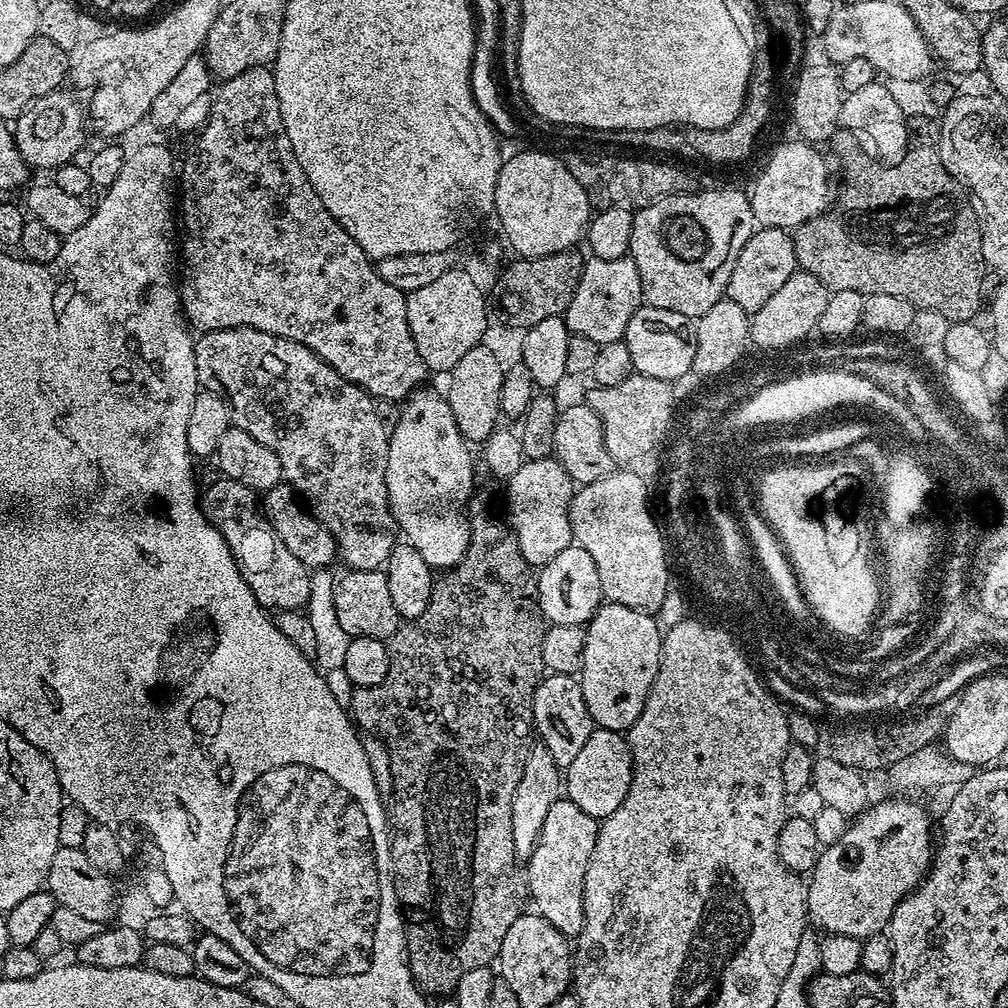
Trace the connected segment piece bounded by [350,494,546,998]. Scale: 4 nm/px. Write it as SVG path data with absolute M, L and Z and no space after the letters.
M480 494L473 495L470 501L470 523L468 526L468 545L466 546L466 554L458 561L453 568L447 569L443 573L444 576L435 581L432 585L432 597L430 598L430 606L426 606L426 610L418 618L401 623L396 629L396 633L387 641L388 653L390 654L390 670L386 670L386 678L382 678L382 682L373 688L357 688L352 689L352 702L350 705L350 715L359 731L364 734L371 734L373 737L379 738L386 745L388 757L390 758L390 778L392 779L392 790L390 793L390 847L392 850L392 881L394 882L394 890L396 891L397 905L402 909L404 918L404 943L408 945L408 965L410 966L410 974L414 978L414 982L420 988L420 991L429 998L444 998L449 994L455 993L458 982L462 978L462 974L467 974L469 970L478 970L479 968L489 967L499 957L500 947L502 946L502 938L506 938L506 930L510 930L510 926L514 926L514 922L519 916L524 915L526 905L529 903L528 886L526 883L525 873L522 871L521 861L516 859L514 854L514 830L510 826L510 810L514 802L514 790L518 790L518 778L522 778L522 766L526 766L526 754L530 747L530 739L534 729L532 726L532 699L536 693L536 688L546 675L544 667L544 659L542 658L542 642L544 641L544 633L546 631L546 621L544 612L540 608L540 599L536 596L536 578L537 573L534 571L533 565L526 562L526 558L522 558L522 550L518 550L518 542L511 527L499 524L496 520L491 520L484 513L484 500Z

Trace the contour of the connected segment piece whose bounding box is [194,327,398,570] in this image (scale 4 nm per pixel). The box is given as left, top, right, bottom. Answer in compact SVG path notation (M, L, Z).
M223 328L203 333L194 344L194 366L198 370L200 388L209 392L222 393L224 399L227 400L231 423L237 428L246 430L246 434L250 434L250 438L258 438L258 442L262 442L262 446L267 446L268 449L274 450L274 454L278 454L278 462L282 462L284 480L303 501L311 516L333 536L339 559L341 561L344 559L351 570L383 569L390 558L390 550L394 550L394 546L398 542L398 529L396 519L392 516L392 509L388 506L388 491L386 490L386 462L388 461L390 428L387 423L384 425L384 420L380 417L379 410L376 409L378 404L374 397L366 389L359 388L354 382L342 378L342 374L338 374L338 370L334 370L325 360L318 358L318 354L314 354L314 350L310 350L307 345L287 340L285 336L266 334L262 330L253 328Z

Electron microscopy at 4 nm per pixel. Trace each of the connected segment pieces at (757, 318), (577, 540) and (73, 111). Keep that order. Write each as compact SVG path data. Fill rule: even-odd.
M797 270L786 278L786 282L772 297L750 316L750 340L760 348L791 349L799 345L799 340L807 338L814 332L818 318L822 318L822 310L826 310L826 302L830 289L814 274Z
M614 470L608 476L579 485L568 503L572 539L575 547L594 558L601 597L613 604L656 614L670 589L669 549L664 542L665 533L652 518L653 513L644 501L642 481L625 470Z
M64 88L56 89L40 99L18 116L13 125L13 136L19 153L29 167L55 170L71 163L86 140L88 118L79 102Z

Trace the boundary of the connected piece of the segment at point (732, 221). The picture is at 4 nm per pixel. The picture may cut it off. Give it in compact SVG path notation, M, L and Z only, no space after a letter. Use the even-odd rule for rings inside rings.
M708 188L705 192L690 192L683 190L674 193L672 196L658 198L656 202L651 202L645 208L635 209L634 212L634 230L630 230L630 250L628 255L631 256L634 266L638 266L638 278L642 278L642 294L644 295L644 304L649 308L658 310L674 310L674 314L682 314L689 318L698 318L714 306L714 302L725 299L730 282L730 274L734 270L734 262L738 262L738 254L742 254L742 246L752 236L754 229L757 227L752 209L752 201L747 191L739 192L736 188Z

